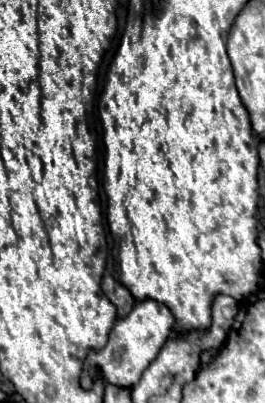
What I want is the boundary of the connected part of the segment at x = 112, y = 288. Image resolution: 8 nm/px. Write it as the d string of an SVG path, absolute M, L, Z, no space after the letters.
M104 277L102 279L102 291L104 295L108 297L108 301L112 305L116 305L116 313L118 313L118 319L126 317L130 313L130 309L134 307L134 297L130 295L130 291L126 287L122 287L114 277Z

